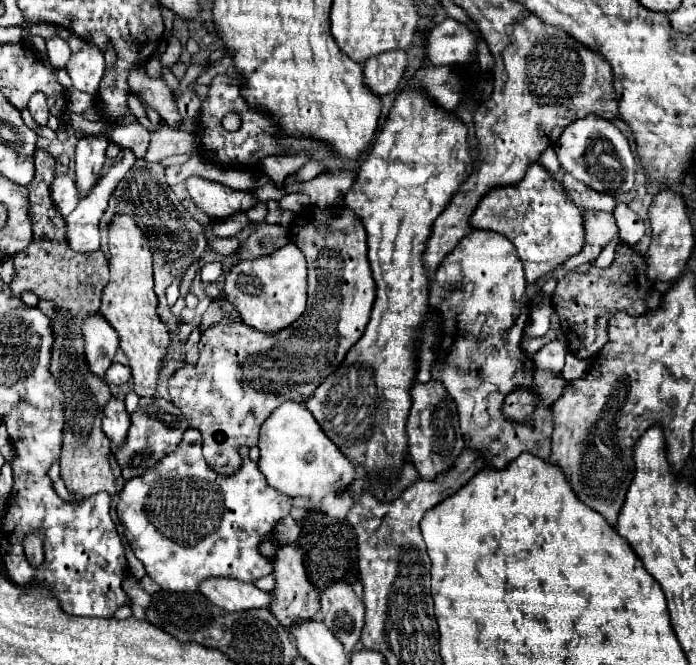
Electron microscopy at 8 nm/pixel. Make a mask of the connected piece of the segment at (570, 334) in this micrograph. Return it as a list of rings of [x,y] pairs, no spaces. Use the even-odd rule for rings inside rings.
[[[625,242],[617,244],[611,266],[591,266],[587,272],[571,272],[561,278],[551,302],[561,320],[561,330],[567,338],[569,352],[579,360],[595,358],[601,352],[601,346],[607,342],[607,320],[619,310],[627,310],[631,316],[647,314],[649,308],[645,298],[649,296],[649,290],[651,280],[647,276],[647,262]]]

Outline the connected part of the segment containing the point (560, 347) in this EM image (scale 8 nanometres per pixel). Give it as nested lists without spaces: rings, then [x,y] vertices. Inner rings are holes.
[[[551,340],[539,352],[535,352],[533,360],[535,360],[537,368],[547,368],[547,370],[553,370],[555,374],[559,374],[565,364],[565,354],[567,354],[565,344],[561,340]]]

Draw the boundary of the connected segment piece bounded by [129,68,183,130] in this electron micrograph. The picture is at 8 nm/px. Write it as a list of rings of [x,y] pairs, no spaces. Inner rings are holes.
[[[133,68],[129,72],[129,86],[133,92],[139,92],[141,98],[159,112],[161,120],[169,128],[179,128],[181,124],[181,114],[177,112],[177,102],[173,98],[173,92],[167,88],[167,84],[159,78],[149,78],[143,68]]]

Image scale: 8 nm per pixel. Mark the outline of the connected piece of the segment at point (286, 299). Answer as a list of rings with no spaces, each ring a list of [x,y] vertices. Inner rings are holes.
[[[289,242],[277,252],[235,264],[225,276],[223,294],[235,306],[241,320],[265,334],[279,332],[291,326],[303,312],[307,302],[307,262],[301,250]]]

